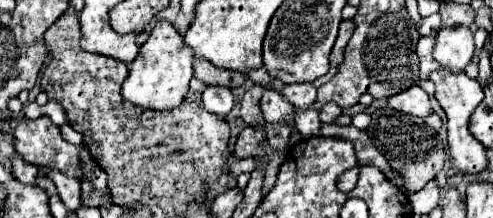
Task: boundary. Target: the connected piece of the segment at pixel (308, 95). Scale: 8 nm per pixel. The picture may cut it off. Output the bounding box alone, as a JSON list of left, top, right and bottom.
[280,82,316,108]

